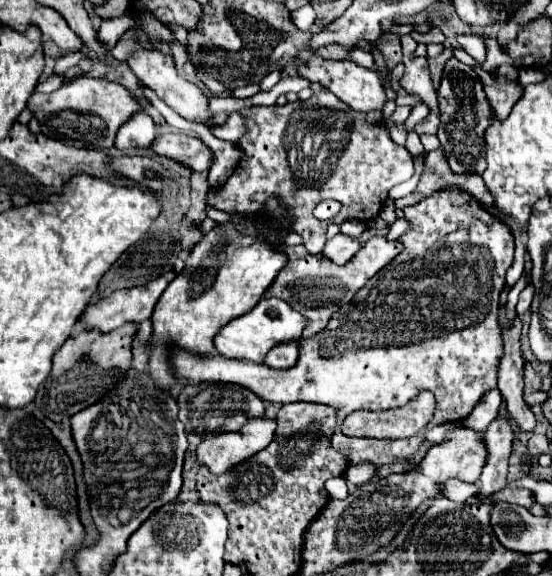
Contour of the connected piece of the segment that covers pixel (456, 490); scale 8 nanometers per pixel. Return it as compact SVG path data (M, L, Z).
M446 480L444 486L440 488L440 494L446 496L448 500L456 500L456 502L466 502L468 498L478 494L478 486L476 484L466 484L466 482L454 482L454 480Z

